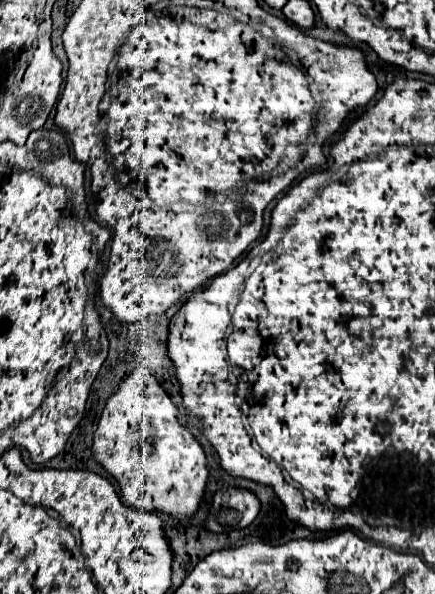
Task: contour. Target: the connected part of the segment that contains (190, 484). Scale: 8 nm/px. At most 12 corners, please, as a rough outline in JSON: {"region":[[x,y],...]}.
{"region":[[145,367],[107,399],[93,455],[125,505],[191,517],[203,447]]}

